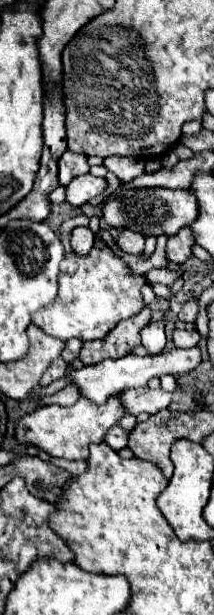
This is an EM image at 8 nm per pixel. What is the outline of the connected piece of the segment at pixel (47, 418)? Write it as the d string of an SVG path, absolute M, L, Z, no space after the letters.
M115 394L111 398L107 398L105 404L95 404L83 396L73 406L67 406L67 408L57 406L57 404L41 406L35 412L31 412L29 416L21 418L17 424L17 438L19 438L19 442L35 444L41 450L45 450L57 458L87 460L87 446L103 442L107 430L117 426L125 414L127 412L123 410L121 398Z

